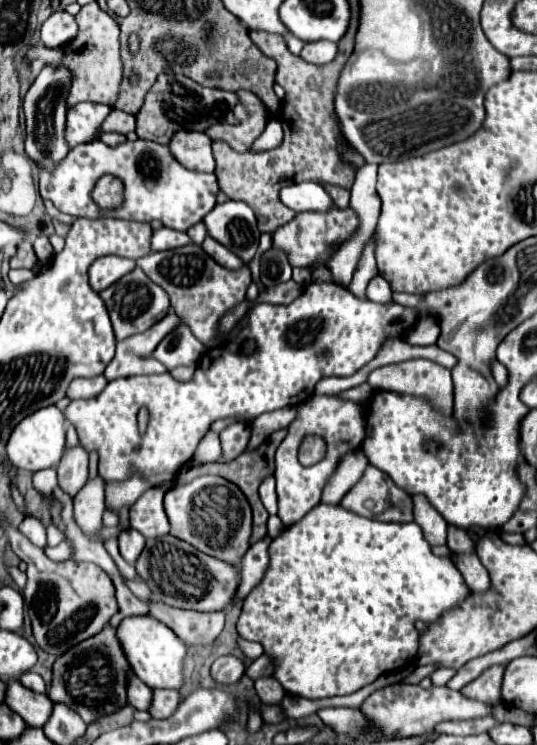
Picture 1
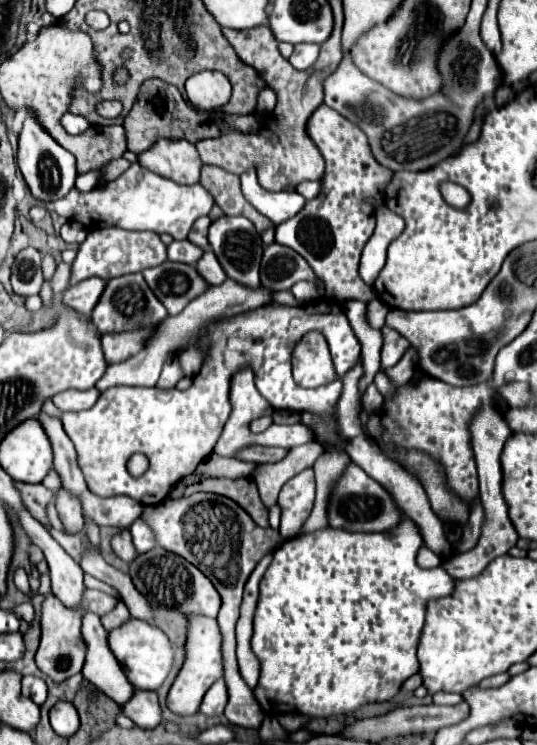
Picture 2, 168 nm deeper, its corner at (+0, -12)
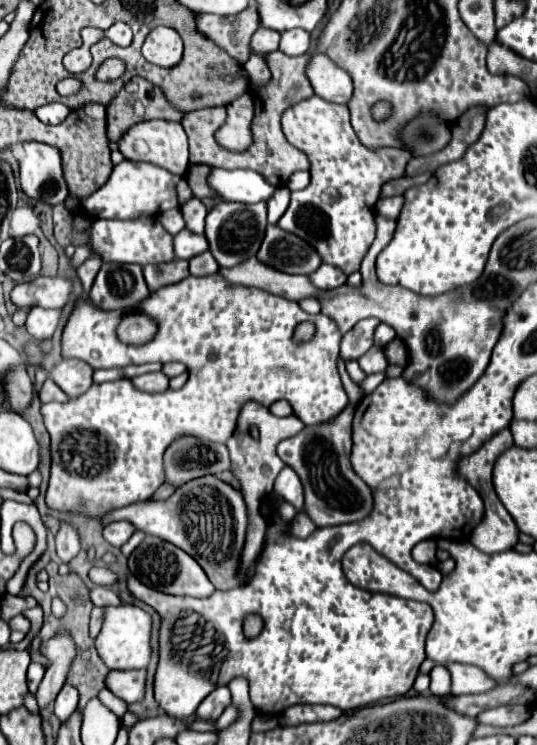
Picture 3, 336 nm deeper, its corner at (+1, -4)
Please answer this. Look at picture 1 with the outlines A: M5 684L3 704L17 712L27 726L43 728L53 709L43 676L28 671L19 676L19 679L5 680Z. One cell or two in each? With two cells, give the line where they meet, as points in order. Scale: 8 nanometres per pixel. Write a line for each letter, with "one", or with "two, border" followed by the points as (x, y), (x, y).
A: two, border (19, 679), (20, 683), (32, 691), (46, 693)

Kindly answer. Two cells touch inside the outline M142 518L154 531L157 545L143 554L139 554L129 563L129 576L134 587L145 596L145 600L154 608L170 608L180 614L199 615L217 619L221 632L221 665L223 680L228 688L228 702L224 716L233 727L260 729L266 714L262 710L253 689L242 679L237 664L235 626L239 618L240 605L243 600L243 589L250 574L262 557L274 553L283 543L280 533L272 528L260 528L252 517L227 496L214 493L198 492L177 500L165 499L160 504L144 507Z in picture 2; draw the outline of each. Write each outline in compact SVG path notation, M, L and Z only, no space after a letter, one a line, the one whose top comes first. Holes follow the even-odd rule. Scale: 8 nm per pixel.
M198 492L177 500L165 499L160 504L144 507L142 518L154 531L157 545L185 558L207 576L221 597L217 615L221 632L221 665L223 680L228 688L228 702L224 716L233 727L260 729L266 714L262 710L253 689L242 679L237 664L235 626L239 618L243 589L250 574L262 557L274 553L283 543L280 533L272 528L260 528L252 517L227 496Z
M156 545L152 550L139 554L129 563L129 568L129 576L134 587L145 596L151 607L170 608L187 617L199 615L217 619L222 604L219 592L212 581L185 558Z

